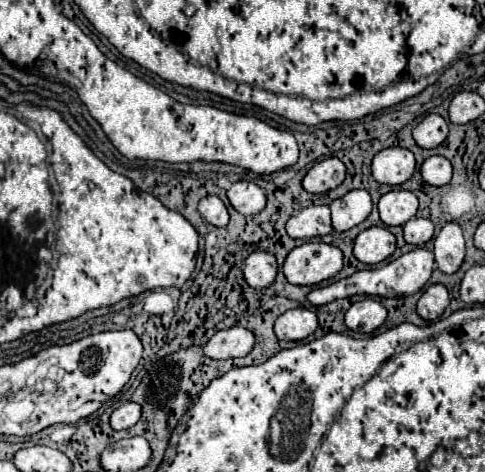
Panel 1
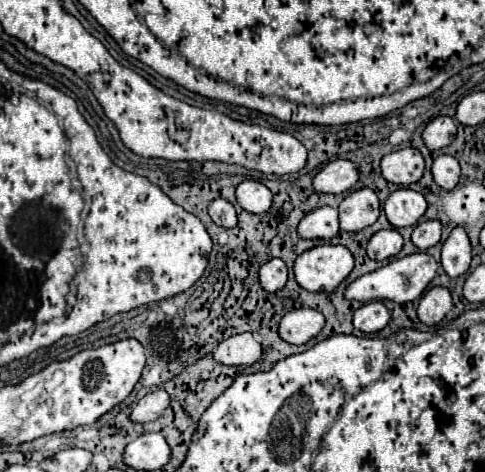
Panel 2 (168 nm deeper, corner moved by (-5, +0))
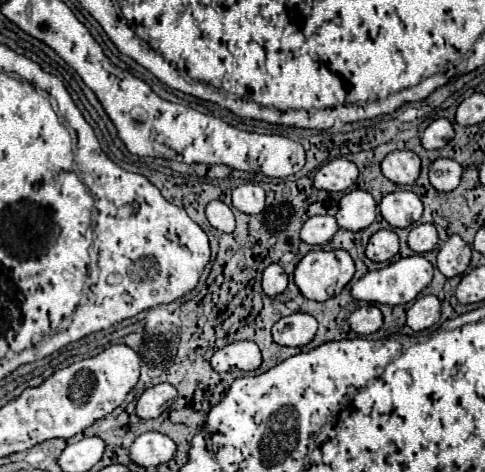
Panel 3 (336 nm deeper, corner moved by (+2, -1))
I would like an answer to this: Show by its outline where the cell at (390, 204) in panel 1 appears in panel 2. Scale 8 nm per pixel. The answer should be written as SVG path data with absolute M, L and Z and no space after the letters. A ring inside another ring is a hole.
M397 189L385 201L383 211L393 227L417 225L427 211L427 201L413 189Z

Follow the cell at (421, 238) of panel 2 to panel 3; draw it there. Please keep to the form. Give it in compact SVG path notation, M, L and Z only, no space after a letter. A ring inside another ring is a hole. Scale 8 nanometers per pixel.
M418 224L408 234L408 246L418 254L432 250L436 242L438 242L438 234L434 224Z

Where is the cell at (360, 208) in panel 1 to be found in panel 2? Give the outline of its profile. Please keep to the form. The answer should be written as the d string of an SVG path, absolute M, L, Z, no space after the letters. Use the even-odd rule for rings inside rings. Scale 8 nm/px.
M359 189L349 193L339 205L339 223L343 231L361 231L377 221L381 213L379 199L373 189Z

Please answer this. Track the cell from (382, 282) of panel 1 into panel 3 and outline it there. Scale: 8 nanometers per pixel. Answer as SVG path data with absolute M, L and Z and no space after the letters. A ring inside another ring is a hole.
M410 256L402 258L398 262L392 262L380 270L368 272L360 280L356 280L350 288L350 294L356 300L364 302L378 302L378 304L388 304L388 306L398 306L398 304L408 304L412 302L432 280L432 264L424 256Z

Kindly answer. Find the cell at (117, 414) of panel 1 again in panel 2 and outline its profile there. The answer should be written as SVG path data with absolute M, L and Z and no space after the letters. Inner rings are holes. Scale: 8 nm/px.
M155 387L135 405L135 409L131 413L131 421L135 421L135 423L155 421L169 407L169 403L171 403L169 393L165 389L161 389L161 387Z

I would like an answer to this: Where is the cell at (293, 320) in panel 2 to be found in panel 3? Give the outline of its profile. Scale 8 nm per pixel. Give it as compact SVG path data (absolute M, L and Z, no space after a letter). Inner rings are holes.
M296 312L280 318L272 328L272 336L280 346L304 346L314 338L316 328L318 324L314 316Z

